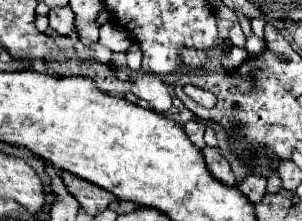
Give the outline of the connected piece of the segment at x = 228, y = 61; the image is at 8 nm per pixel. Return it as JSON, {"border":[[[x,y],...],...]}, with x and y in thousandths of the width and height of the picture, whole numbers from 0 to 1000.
{"border":[[[772,208],[765,235],[752,235],[752,244],[738,253],[738,299],[745,299],[752,317],[765,317],[765,308],[785,308],[805,271],[818,271],[818,226]]]}

